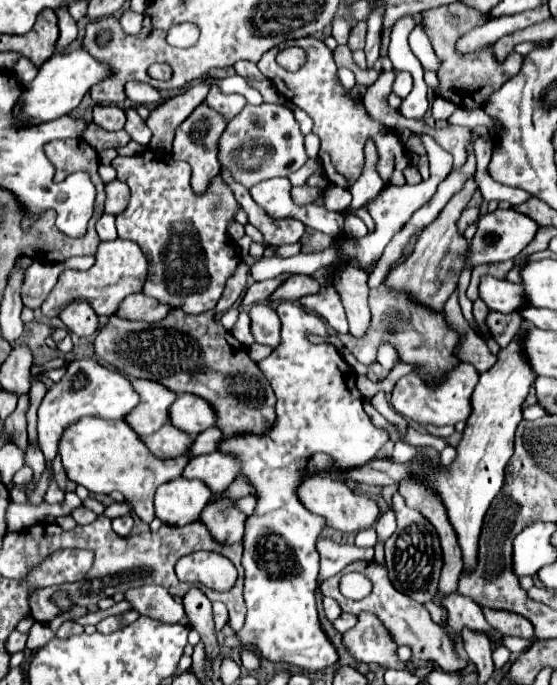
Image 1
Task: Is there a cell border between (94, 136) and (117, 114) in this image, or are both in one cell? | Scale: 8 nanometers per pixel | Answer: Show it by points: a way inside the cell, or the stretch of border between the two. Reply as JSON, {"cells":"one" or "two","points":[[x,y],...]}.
{"cells":"two","points":[[92,121],[107,132],[118,132],[124,129]]}

